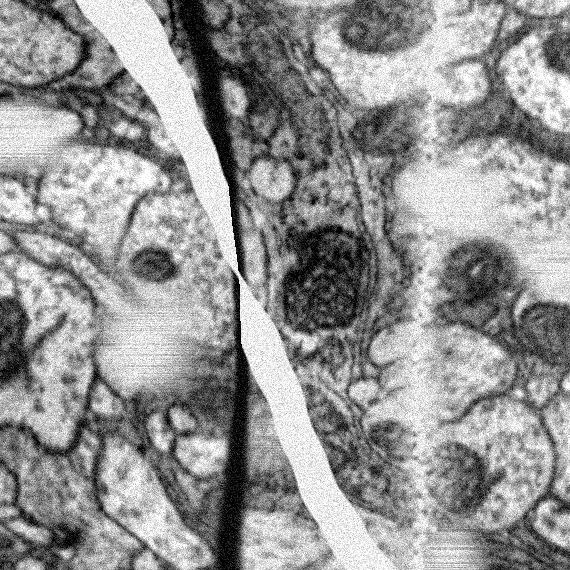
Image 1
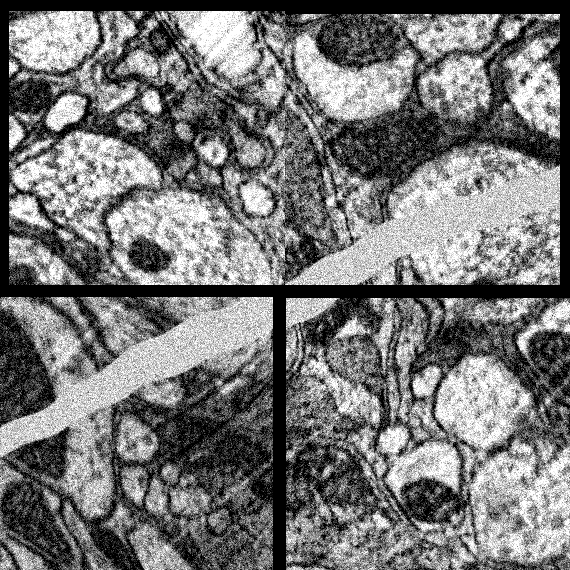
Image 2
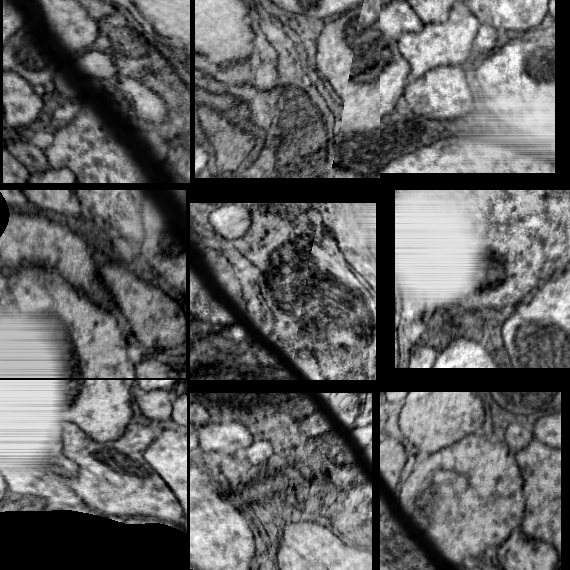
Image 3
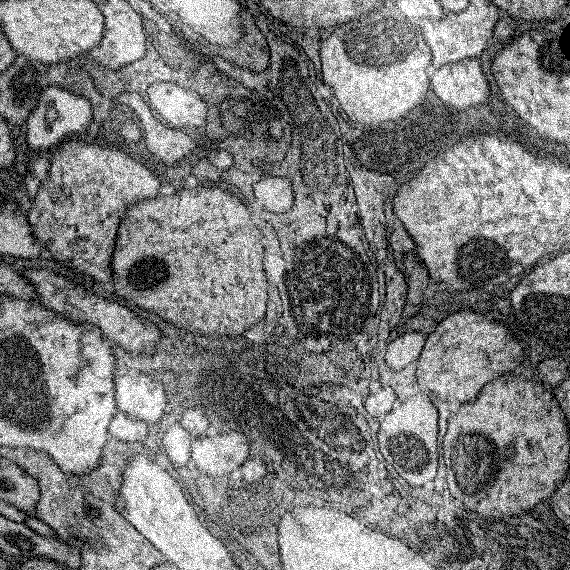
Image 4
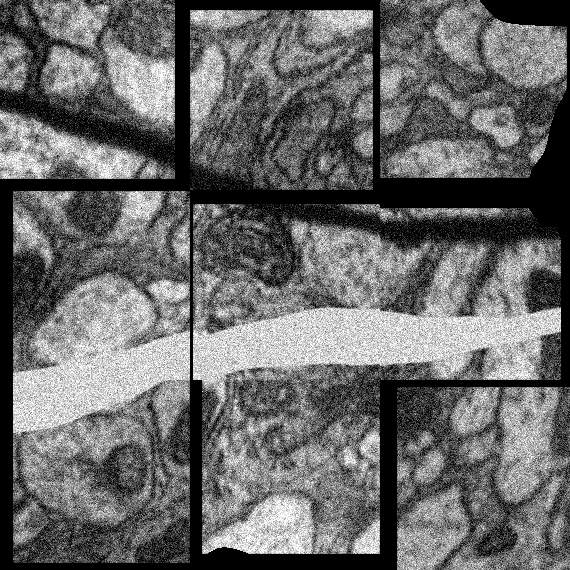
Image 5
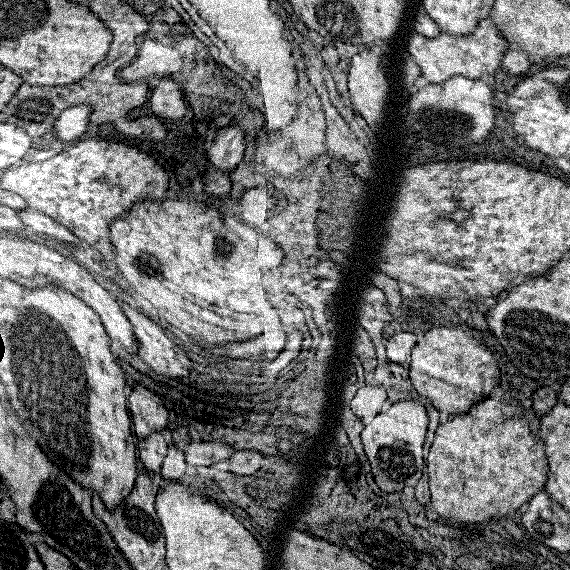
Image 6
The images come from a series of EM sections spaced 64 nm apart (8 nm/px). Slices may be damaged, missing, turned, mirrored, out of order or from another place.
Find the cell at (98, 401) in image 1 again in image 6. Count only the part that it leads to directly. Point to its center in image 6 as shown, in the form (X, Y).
(151, 452)

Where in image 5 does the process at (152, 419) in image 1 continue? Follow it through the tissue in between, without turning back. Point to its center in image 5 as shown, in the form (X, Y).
(431, 464)

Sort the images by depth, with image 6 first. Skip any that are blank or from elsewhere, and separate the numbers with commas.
6, 2, 3, 5, 4, 1

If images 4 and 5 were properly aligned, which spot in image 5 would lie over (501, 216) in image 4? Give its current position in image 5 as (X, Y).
(54, 141)

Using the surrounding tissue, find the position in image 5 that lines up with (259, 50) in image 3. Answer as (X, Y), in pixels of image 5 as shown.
(283, 54)

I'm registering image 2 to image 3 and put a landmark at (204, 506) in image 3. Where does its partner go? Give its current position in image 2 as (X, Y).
(172, 569)

